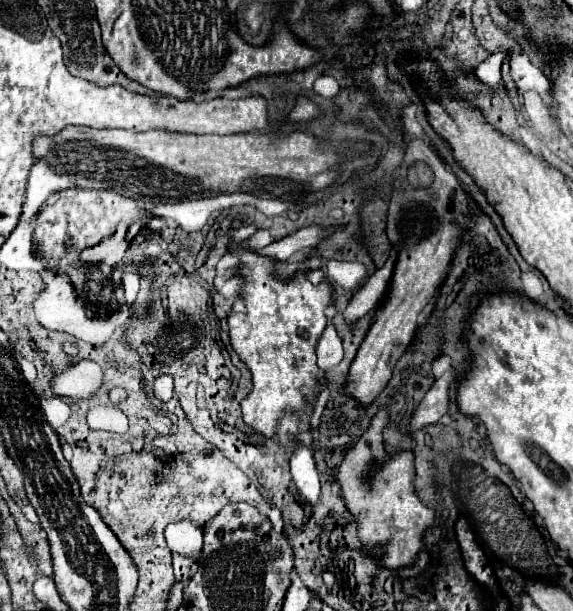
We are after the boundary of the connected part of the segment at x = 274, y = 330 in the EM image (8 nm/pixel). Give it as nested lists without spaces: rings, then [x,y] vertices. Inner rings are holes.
[[[234,239],[228,245],[228,253],[238,257],[238,275],[242,277],[240,299],[246,305],[244,313],[228,313],[230,343],[252,375],[252,391],[240,401],[244,423],[266,439],[274,439],[280,421],[286,415],[292,415],[300,423],[296,439],[304,433],[314,437],[316,429],[312,433],[310,421],[326,385],[320,377],[320,367],[316,365],[316,345],[328,325],[326,309],[334,303],[334,291],[326,279],[312,285],[308,281],[308,275],[312,273],[310,267],[298,269],[288,279],[278,277],[278,261],[256,253]]]

